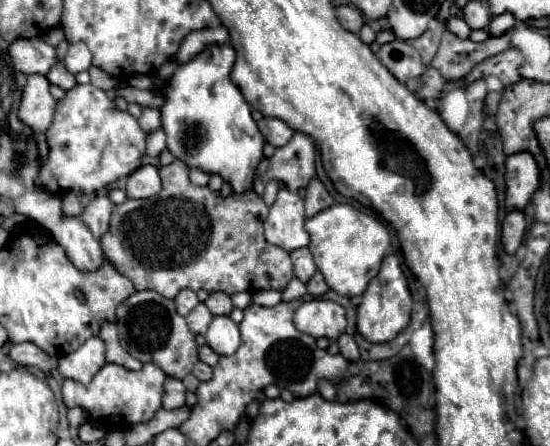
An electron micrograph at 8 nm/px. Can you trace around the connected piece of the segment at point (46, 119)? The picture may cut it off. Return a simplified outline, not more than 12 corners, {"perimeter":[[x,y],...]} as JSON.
{"perimeter":[[29,75],[19,119],[45,133],[57,101],[43,75]]}

